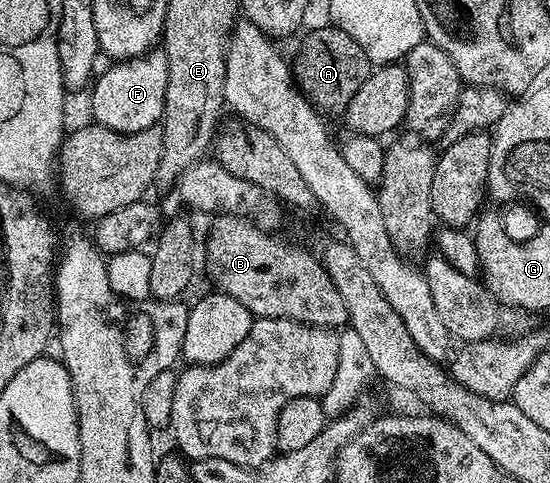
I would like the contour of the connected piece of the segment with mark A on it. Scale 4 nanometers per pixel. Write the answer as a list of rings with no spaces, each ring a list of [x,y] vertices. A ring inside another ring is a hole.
[[[333,26],[314,28],[302,40],[298,48],[298,57],[292,60],[295,81],[302,89],[307,100],[315,108],[326,112],[345,113],[348,102],[356,98],[356,90],[364,86],[369,78],[372,65],[368,54],[344,30]],[[326,111],[326,112],[325,112]]]

